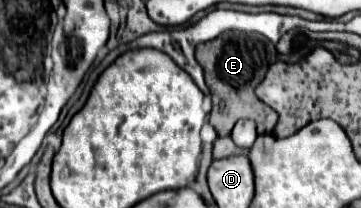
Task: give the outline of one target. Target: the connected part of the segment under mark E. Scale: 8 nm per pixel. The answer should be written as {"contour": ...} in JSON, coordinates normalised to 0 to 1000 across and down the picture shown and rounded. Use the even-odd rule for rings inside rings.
{"contour":[[[626,149],[609,178],[548,216],[543,226],[543,293],[565,332],[571,409],[587,447],[587,534],[582,534],[582,591],[598,620],[604,659],[637,649],[643,611],[654,601],[659,572],[698,572],[709,582],[715,649],[753,639],[765,601],[765,534],[731,505],[709,457],[704,428],[715,399],[726,399],[737,341],[742,341],[742,293],[737,293],[737,216],[731,178],[715,159],[665,159],[665,149]]]}

